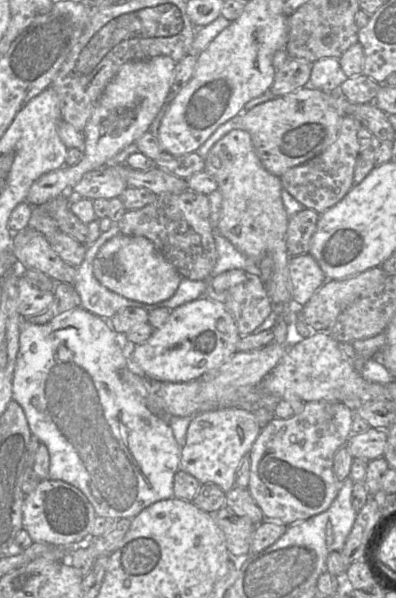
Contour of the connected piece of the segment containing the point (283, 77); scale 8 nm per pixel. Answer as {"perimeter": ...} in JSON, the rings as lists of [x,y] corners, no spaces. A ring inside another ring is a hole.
{"perimeter":[[[288,58],[288,60],[276,70],[273,84],[270,88],[275,97],[292,93],[309,85],[309,79],[313,63],[306,60]]]}

